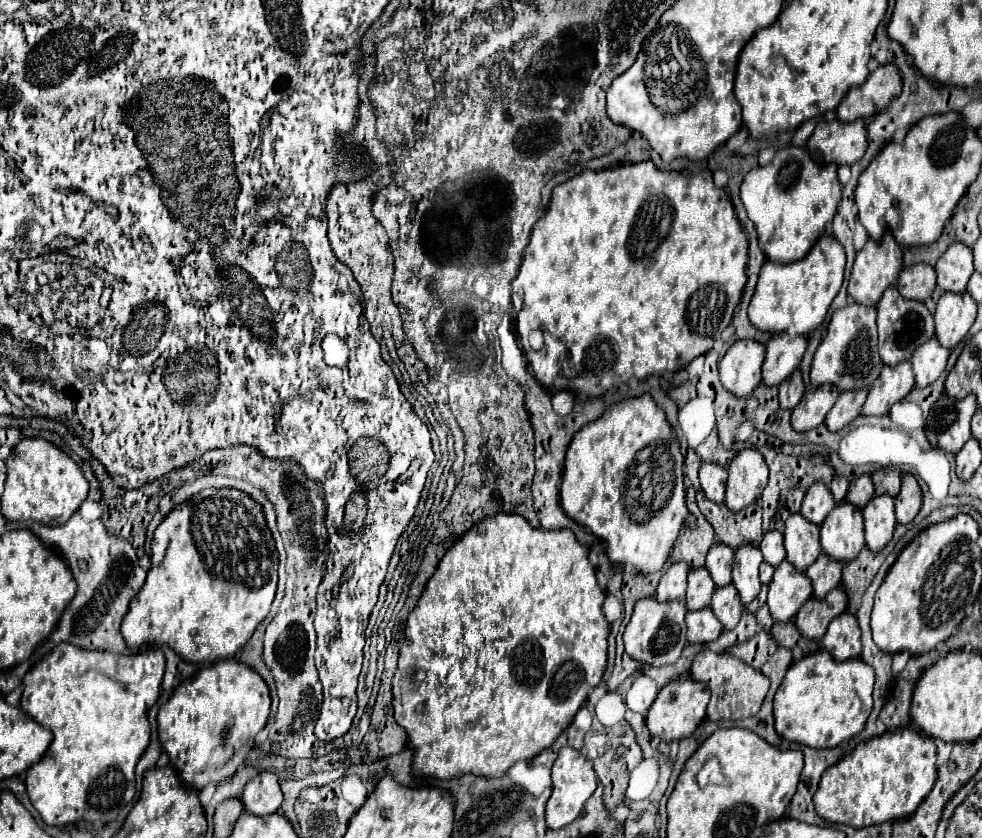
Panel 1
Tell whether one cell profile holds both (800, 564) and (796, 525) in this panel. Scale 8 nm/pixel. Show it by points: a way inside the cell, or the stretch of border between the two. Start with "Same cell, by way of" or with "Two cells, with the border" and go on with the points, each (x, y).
Same cell, by way of (792, 534)

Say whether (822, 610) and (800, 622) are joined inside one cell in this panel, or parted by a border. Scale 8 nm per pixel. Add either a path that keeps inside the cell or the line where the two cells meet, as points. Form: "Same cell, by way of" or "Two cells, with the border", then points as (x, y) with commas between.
Same cell, by way of (812, 619)

